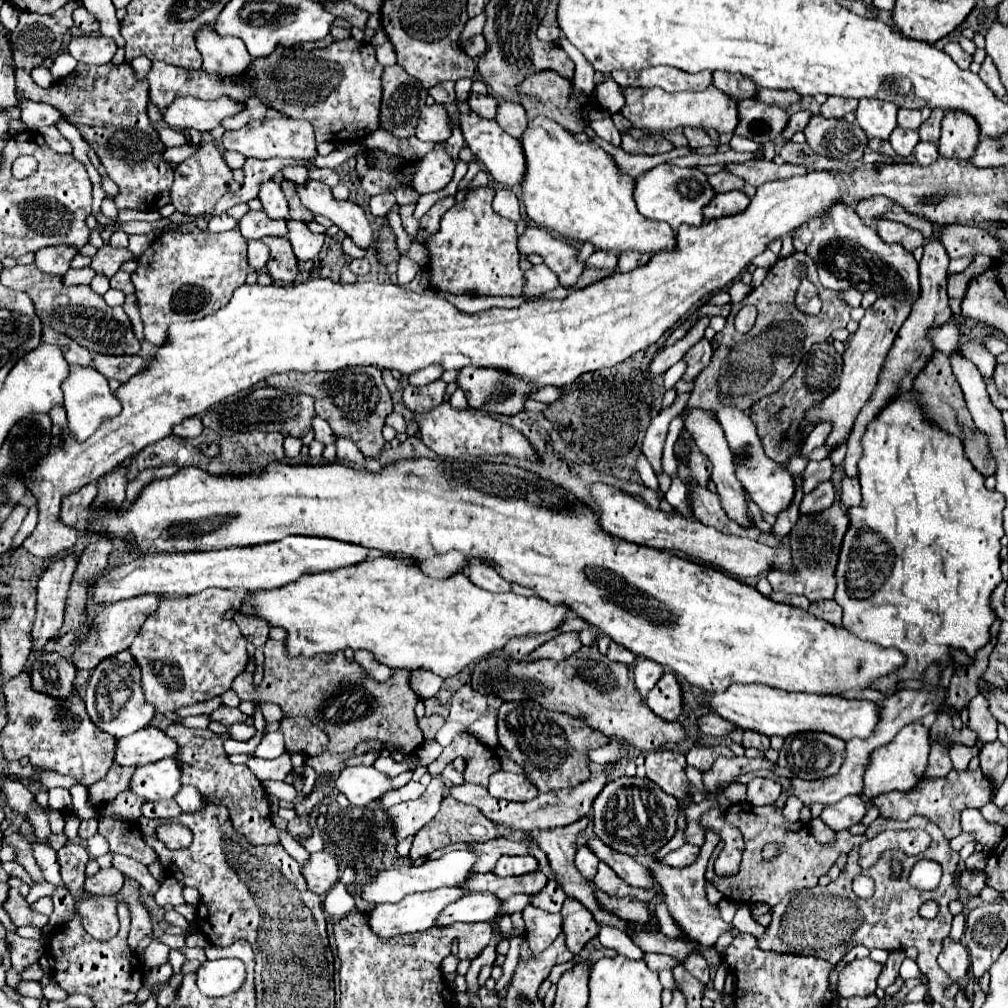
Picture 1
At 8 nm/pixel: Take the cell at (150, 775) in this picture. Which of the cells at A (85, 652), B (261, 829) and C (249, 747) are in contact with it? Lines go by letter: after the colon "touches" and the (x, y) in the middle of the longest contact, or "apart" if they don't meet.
A: apart
B: touches (179, 770)
C: apart

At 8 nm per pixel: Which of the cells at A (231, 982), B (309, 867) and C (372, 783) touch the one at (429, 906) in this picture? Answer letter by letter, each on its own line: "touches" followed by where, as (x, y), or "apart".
A: apart
B: apart
C: apart

